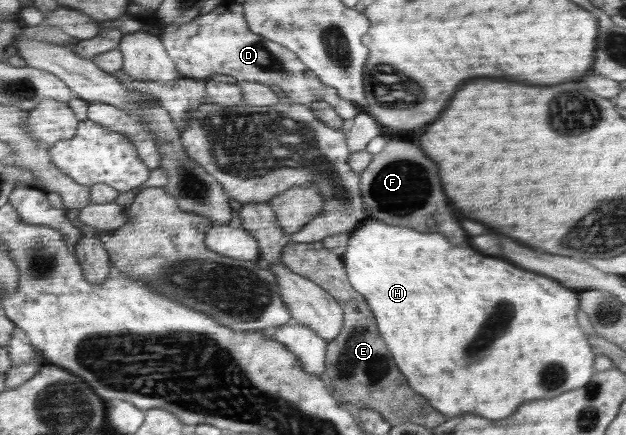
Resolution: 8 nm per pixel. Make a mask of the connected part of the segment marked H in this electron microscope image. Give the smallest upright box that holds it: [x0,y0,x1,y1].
[340,218,594,419]

